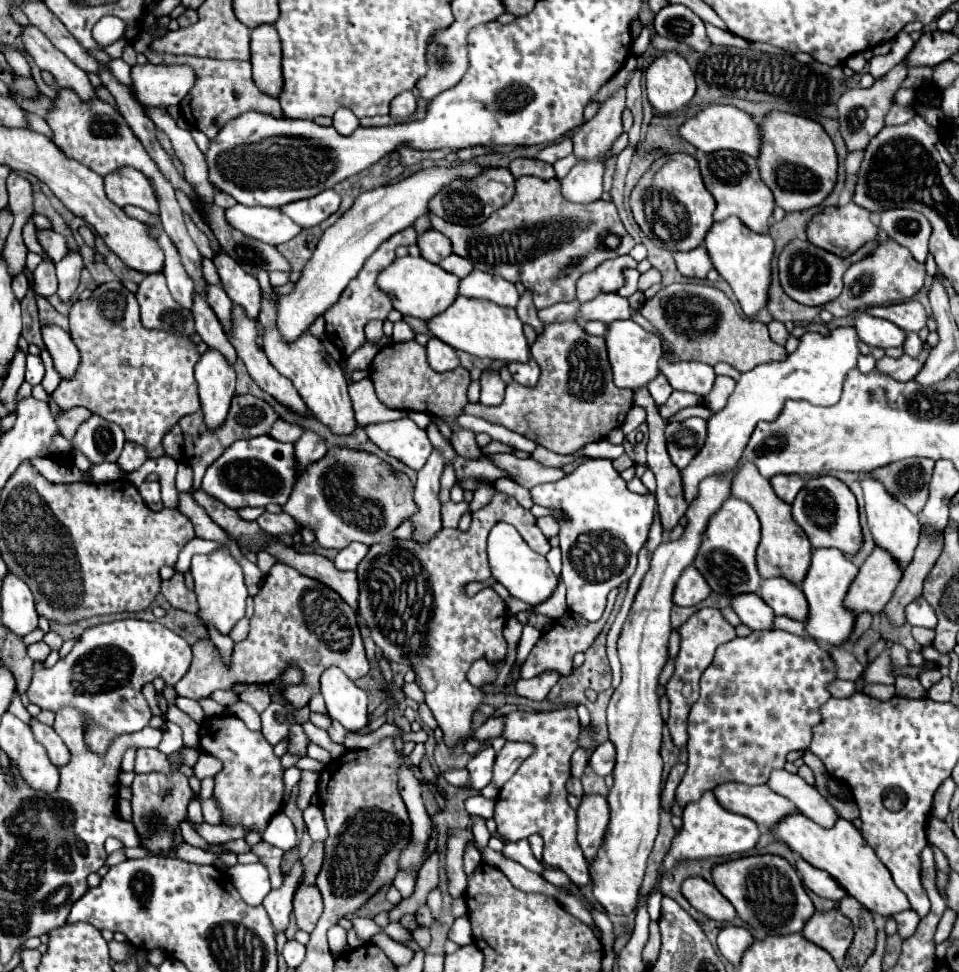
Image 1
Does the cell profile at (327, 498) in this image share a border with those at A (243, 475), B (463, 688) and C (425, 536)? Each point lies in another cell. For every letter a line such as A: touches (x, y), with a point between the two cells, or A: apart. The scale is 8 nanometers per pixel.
A: touches (291, 490)
B: touches (380, 541)
C: touches (414, 502)

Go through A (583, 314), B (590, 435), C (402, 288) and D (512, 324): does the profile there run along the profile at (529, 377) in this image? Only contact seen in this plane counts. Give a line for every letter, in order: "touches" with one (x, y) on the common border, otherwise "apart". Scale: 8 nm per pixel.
A: apart
B: touches (538, 377)
C: apart
D: touches (520, 362)

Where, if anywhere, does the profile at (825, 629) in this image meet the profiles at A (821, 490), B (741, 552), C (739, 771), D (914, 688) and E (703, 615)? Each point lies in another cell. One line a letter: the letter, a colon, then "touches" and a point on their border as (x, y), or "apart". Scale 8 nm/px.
A: touches (833, 547)
B: apart
C: touches (816, 641)
D: apart
E: apart

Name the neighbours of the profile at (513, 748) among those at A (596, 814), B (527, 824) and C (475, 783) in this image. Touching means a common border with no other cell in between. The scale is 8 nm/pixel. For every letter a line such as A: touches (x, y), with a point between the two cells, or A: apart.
A: apart
B: touches (522, 761)
C: touches (492, 767)

